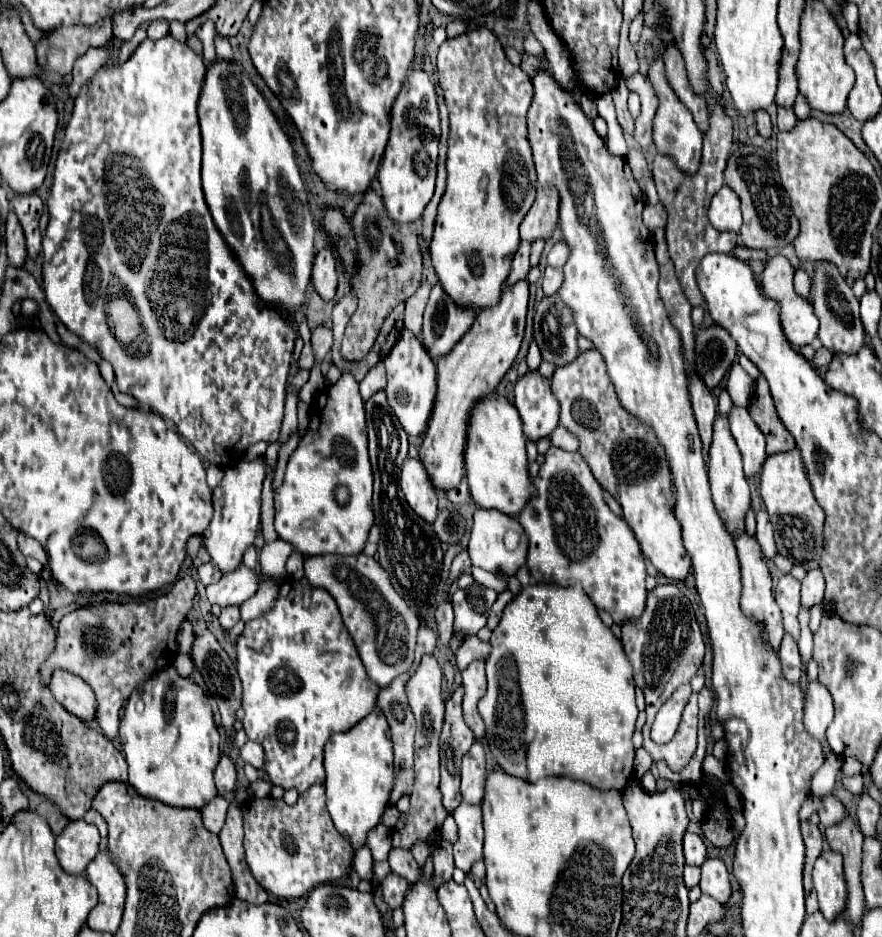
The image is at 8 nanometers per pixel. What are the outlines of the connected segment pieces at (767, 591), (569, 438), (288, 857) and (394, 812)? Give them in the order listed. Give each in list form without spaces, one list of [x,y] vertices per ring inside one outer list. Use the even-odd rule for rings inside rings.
[[[746,530],[738,534],[736,538],[736,548],[738,548],[738,558],[740,558],[740,568],[742,568],[742,584],[744,584],[744,590],[742,590],[742,600],[740,600],[740,606],[742,606],[742,612],[752,616],[756,622],[764,624],[764,630],[768,632],[768,638],[766,642],[774,648],[780,646],[780,640],[784,636],[784,628],[782,628],[782,616],[780,616],[780,608],[774,600],[774,590],[772,590],[772,574],[770,574],[770,568],[768,564],[764,562],[762,558],[762,550],[760,550],[760,544],[756,542],[756,536],[750,536]]]
[[[558,426],[550,434],[550,442],[552,442],[552,446],[558,446],[562,450],[570,450],[570,452],[578,450],[578,440],[568,430],[564,430],[564,426]]]
[[[312,786],[304,794],[300,794],[298,802],[294,806],[284,804],[282,808],[274,808],[278,804],[272,798],[252,798],[248,804],[244,804],[244,850],[246,850],[246,862],[258,880],[258,884],[274,894],[276,898],[300,898],[312,892],[314,886],[338,880],[350,870],[350,862],[354,856],[352,846],[336,832],[332,818],[326,810],[324,802],[324,786]]]
[[[388,805],[381,818],[381,823],[385,825],[387,828],[392,829],[396,825],[400,817],[400,814],[401,813],[399,812],[395,805]]]

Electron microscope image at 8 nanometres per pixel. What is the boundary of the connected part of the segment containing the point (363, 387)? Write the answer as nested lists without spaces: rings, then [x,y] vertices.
[[[378,362],[368,374],[366,378],[360,382],[360,394],[364,400],[368,400],[374,392],[386,388],[386,372],[384,372],[384,364]]]

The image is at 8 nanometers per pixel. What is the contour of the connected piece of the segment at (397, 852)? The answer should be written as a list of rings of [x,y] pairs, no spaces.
[[[392,848],[390,856],[388,856],[390,868],[394,874],[406,878],[408,882],[416,882],[418,874],[420,874],[420,866],[416,864],[416,860],[412,858],[412,854],[404,848]]]

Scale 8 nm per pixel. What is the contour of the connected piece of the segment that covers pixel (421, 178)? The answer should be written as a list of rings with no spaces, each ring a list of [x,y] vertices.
[[[410,70],[390,114],[390,140],[378,170],[384,206],[388,216],[400,224],[422,218],[426,204],[432,200],[440,146],[440,118],[436,86],[424,70]]]

